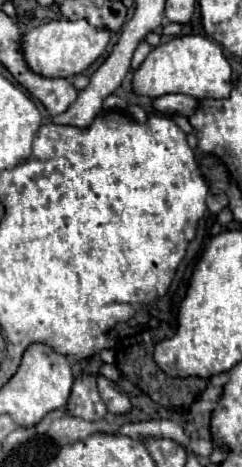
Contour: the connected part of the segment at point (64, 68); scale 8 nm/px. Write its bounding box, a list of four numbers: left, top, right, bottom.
[23,18,113,78]

